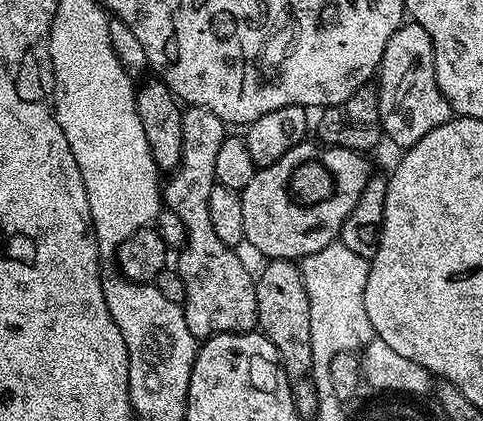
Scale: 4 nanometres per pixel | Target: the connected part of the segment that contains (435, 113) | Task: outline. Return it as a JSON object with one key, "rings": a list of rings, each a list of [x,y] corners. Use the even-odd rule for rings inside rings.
{"rings":[[[404,23],[388,39],[388,47],[384,47],[382,64],[378,66],[376,74],[376,88],[378,90],[378,102],[380,103],[380,121],[382,123],[382,132],[394,145],[399,145],[399,150],[405,151],[420,143],[428,131],[440,127],[446,121],[450,120],[452,110],[450,101],[442,93],[438,86],[438,76],[434,66],[434,44],[424,31],[424,27],[413,23]]]}

